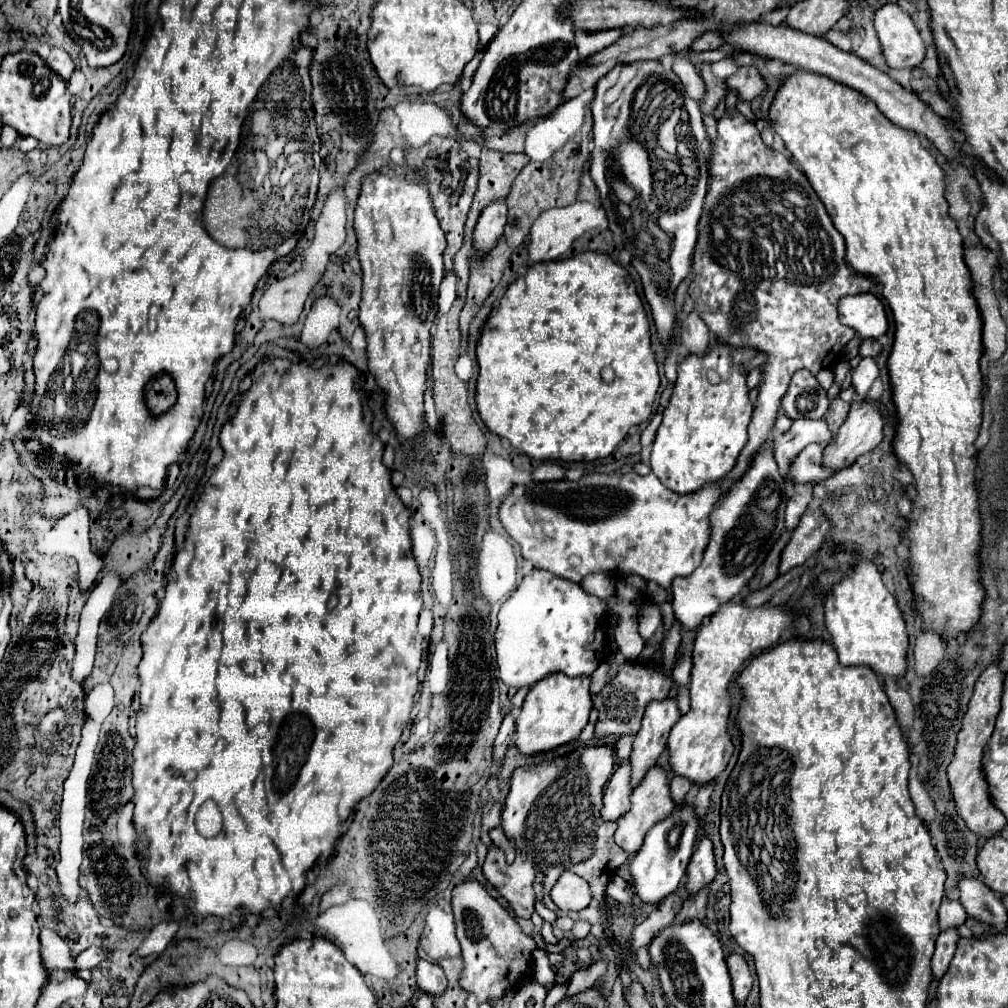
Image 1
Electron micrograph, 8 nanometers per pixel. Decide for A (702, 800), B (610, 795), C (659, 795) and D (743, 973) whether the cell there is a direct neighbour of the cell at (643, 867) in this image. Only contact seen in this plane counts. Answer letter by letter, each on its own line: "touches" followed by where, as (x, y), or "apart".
A: touches (697, 815)
B: apart
C: touches (651, 826)
D: apart

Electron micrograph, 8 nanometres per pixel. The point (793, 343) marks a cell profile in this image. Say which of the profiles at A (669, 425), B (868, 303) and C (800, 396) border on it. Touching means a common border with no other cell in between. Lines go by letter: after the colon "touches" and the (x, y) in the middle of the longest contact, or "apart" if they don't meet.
A: touches (746, 443)
B: touches (838, 311)
C: touches (789, 384)

